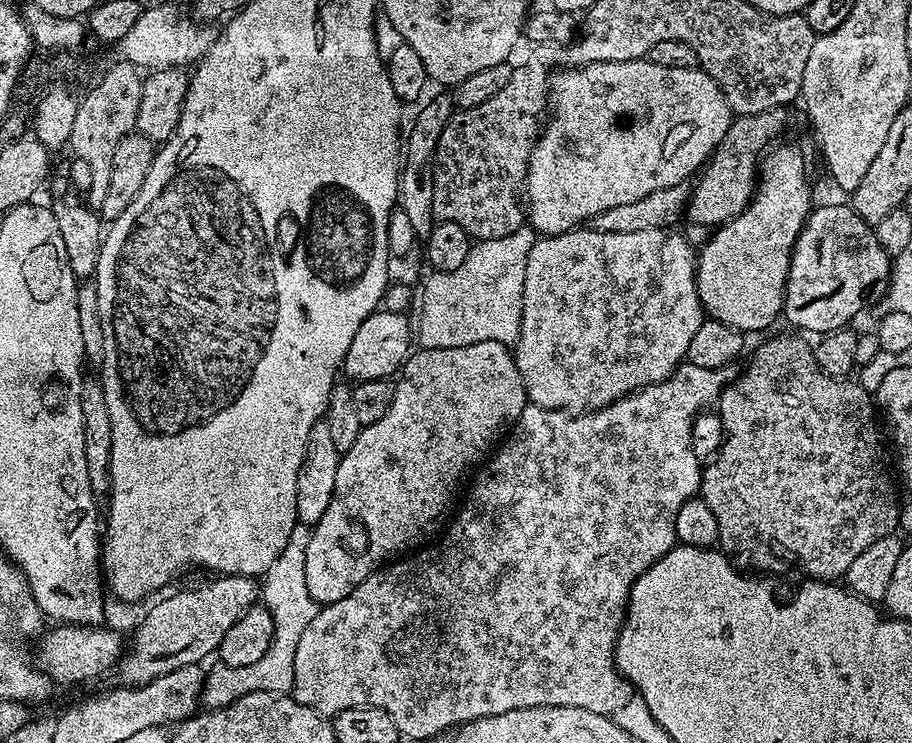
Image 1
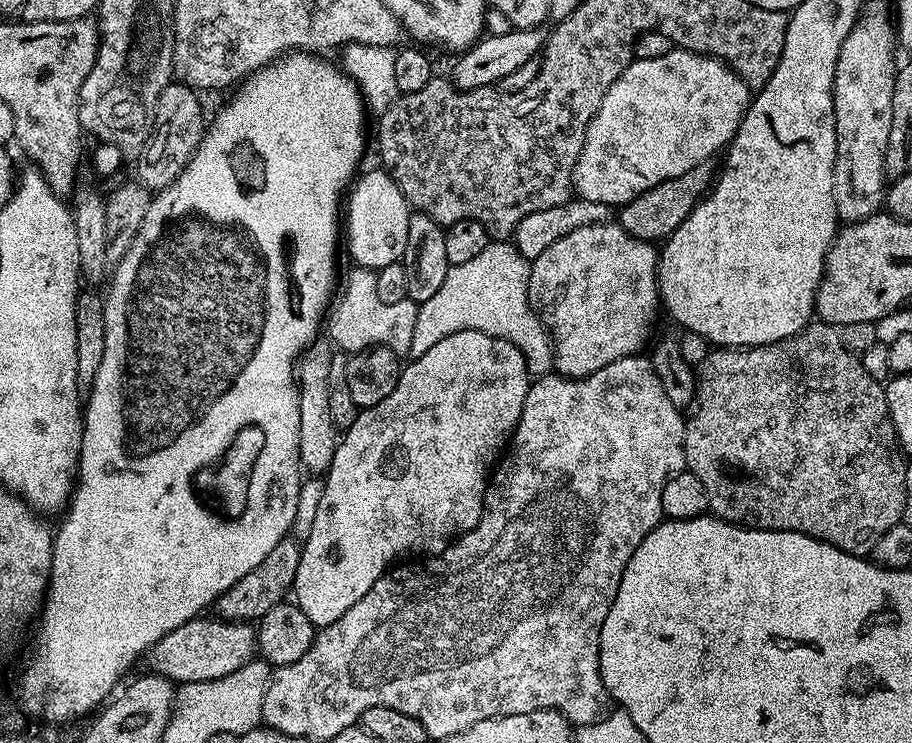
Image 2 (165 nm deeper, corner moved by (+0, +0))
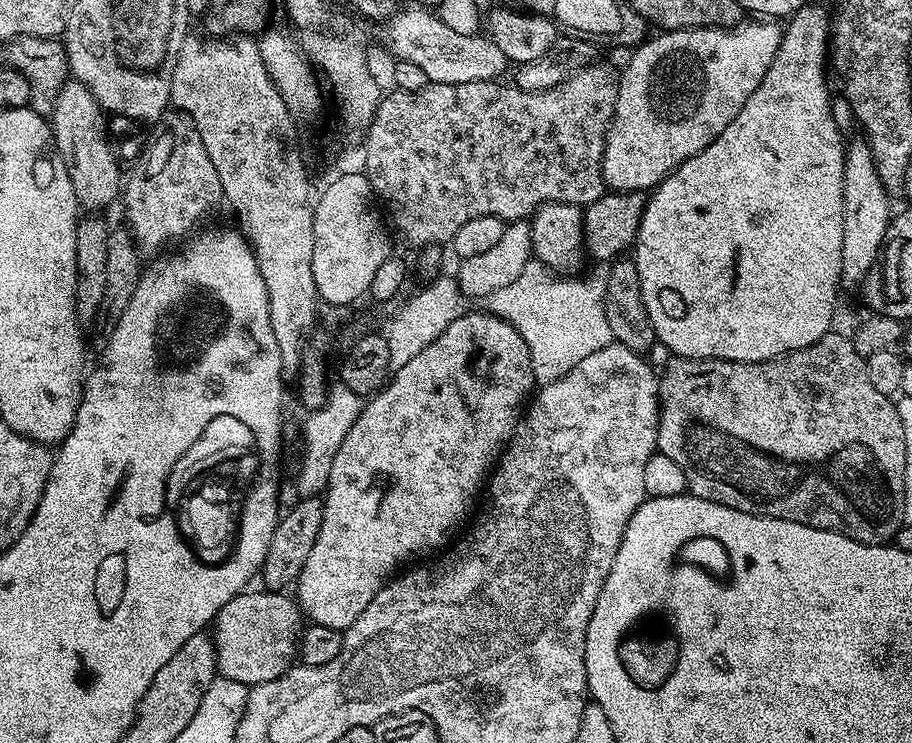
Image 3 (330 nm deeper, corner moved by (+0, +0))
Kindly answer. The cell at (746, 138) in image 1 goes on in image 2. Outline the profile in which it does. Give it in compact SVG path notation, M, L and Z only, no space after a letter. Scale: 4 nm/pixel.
M705 162L686 170L686 174L678 174L678 178L670 178L634 198L628 204L623 205L618 212L618 223L625 228L634 238L649 242L663 242L668 235L696 208L697 204L704 199L706 193L714 183L713 165Z

